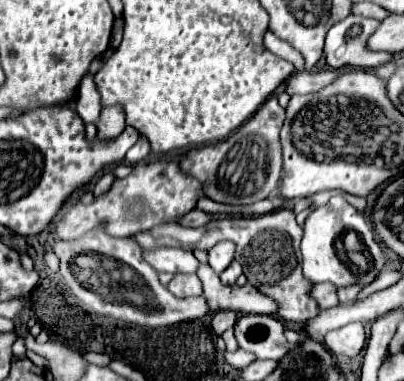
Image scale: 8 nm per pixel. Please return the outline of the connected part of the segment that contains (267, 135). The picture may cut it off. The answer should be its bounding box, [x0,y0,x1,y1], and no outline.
[180,96,284,204]

